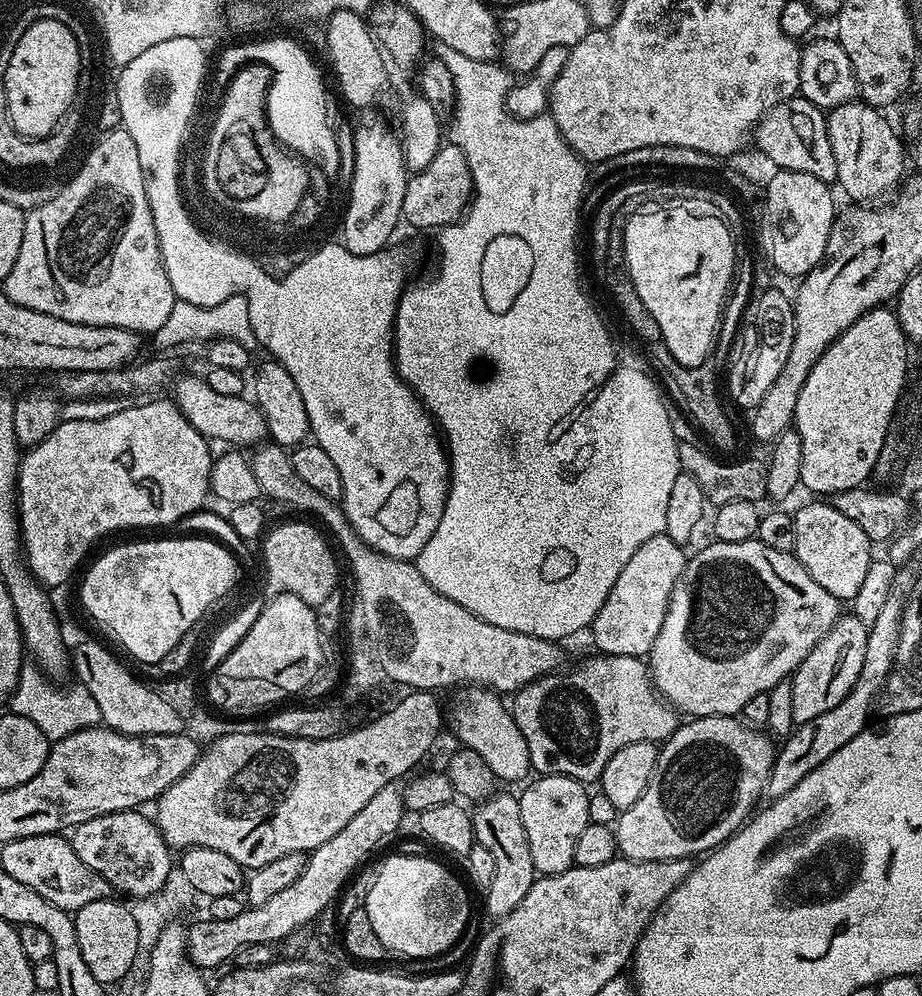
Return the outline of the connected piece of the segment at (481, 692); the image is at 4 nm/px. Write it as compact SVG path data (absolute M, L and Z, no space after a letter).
M472 686L465 692L468 693L461 698L460 704L452 708L452 728L460 739L459 743L479 754L486 761L486 766L494 770L497 781L522 779L532 768L530 750L511 711L500 701L503 699L497 693L487 688Z

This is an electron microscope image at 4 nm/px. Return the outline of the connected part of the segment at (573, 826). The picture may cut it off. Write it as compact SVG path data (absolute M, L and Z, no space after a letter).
M541 775L524 793L519 793L522 810L522 826L526 826L526 842L530 842L530 858L534 858L534 866L540 876L557 876L573 867L574 846L578 842L578 834L586 830L588 823L589 789L581 781L569 776Z

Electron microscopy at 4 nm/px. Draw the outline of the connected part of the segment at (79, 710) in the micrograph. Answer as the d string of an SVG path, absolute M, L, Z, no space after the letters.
M25 663L20 669L18 686L12 692L11 711L17 716L30 718L30 722L34 722L34 726L38 726L38 730L42 730L42 734L46 734L52 742L66 738L83 728L97 727L101 723L98 702L94 702L86 689L79 686L59 688L56 684L59 683L49 679L35 663Z

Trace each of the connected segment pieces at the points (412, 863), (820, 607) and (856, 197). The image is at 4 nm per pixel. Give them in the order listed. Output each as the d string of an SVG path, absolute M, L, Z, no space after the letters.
M388 856L379 861L378 867L378 880L371 887L364 908L370 914L370 926L374 926L378 938L382 938L382 946L386 946L389 953L401 952L416 960L423 956L440 956L447 948L454 947L468 924L469 889L462 883L461 877L456 877L446 865L428 856Z
M755 538L746 542L722 542L713 539L712 544L705 548L700 548L696 553L687 557L682 574L670 594L670 602L666 610L666 618L662 622L662 630L658 630L658 638L654 638L654 646L646 657L646 663L650 669L650 679L659 695L667 703L676 709L677 713L683 714L688 718L699 718L702 716L736 716L740 714L746 702L756 694L769 692L778 682L789 679L796 667L804 661L806 654L818 646L818 642L834 626L834 622L839 620L842 615L842 604L830 594L830 590L822 590L814 578L805 568L797 562L795 555L782 550L770 550L760 540Z
M860 100L844 103L827 113L827 133L834 151L836 184L852 199L849 201L856 204L868 204L887 197L899 187L906 174L903 139L883 116L879 109Z

